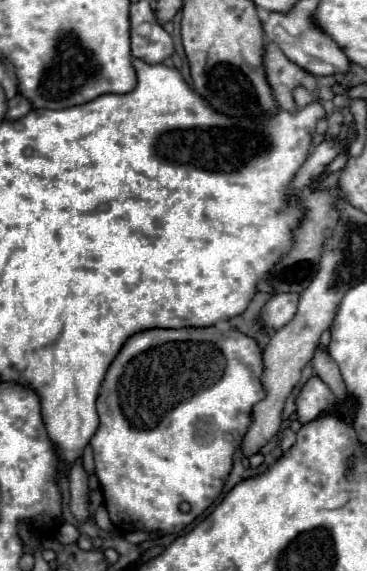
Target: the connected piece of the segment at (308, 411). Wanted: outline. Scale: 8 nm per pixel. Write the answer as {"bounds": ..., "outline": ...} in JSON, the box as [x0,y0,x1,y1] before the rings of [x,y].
{"bounds":[296,376,336,423],"outline":[[[318,376],[311,377],[302,387],[300,395],[296,397],[296,413],[300,423],[308,423],[316,419],[320,413],[330,409],[336,403],[336,397],[328,389],[328,385],[321,385]]]}

